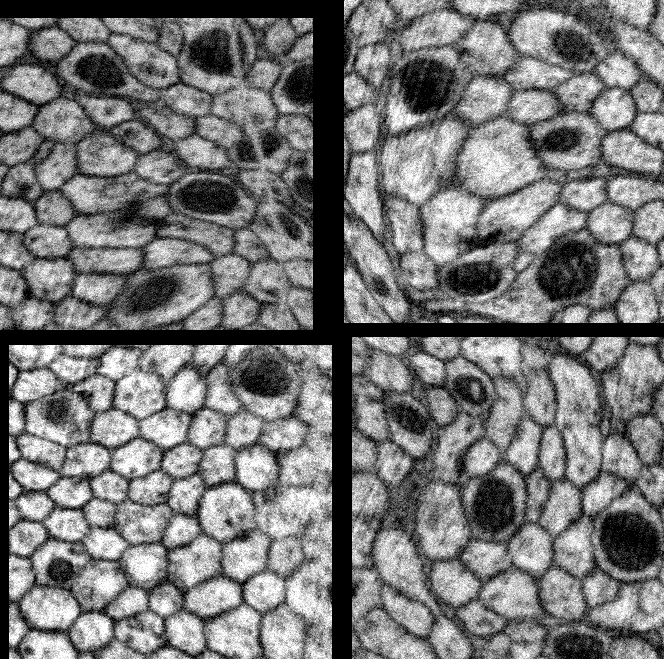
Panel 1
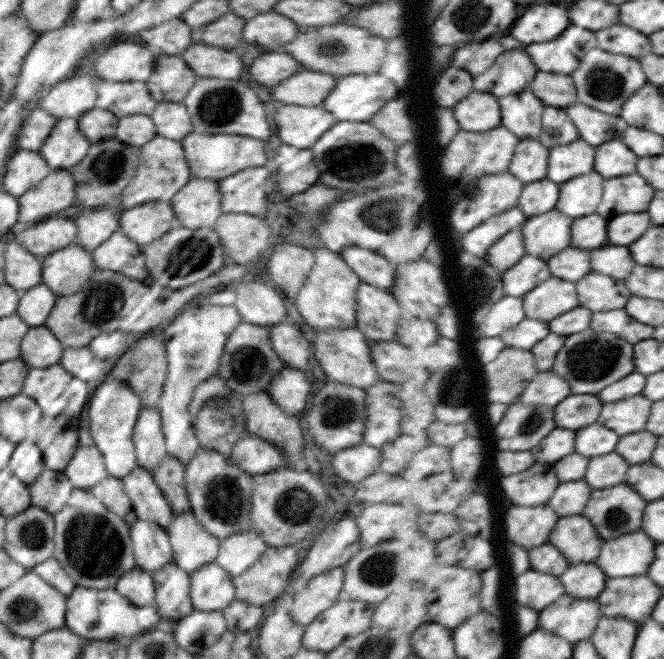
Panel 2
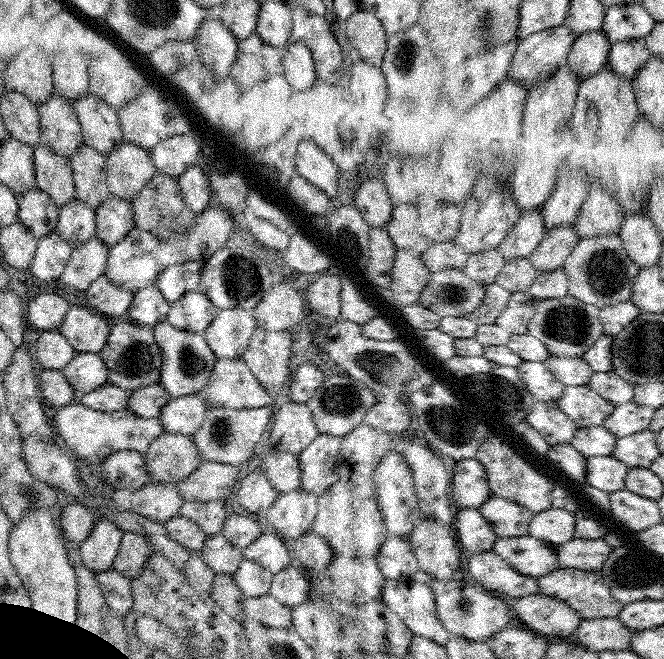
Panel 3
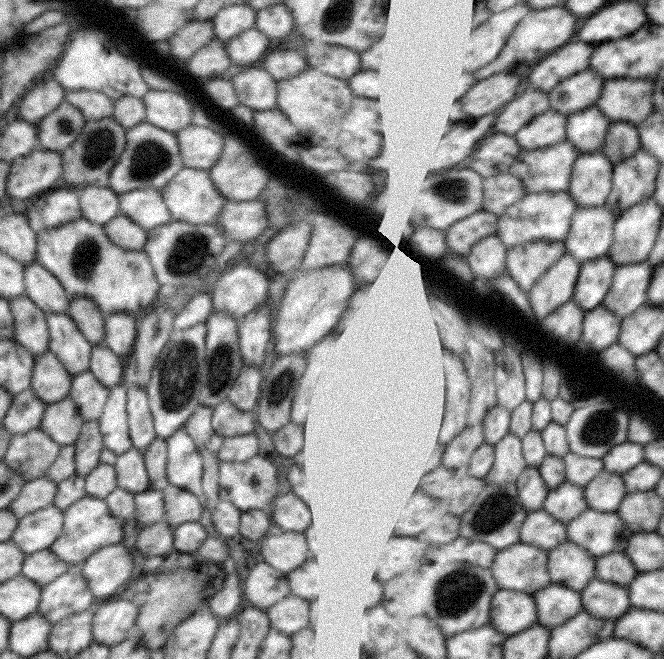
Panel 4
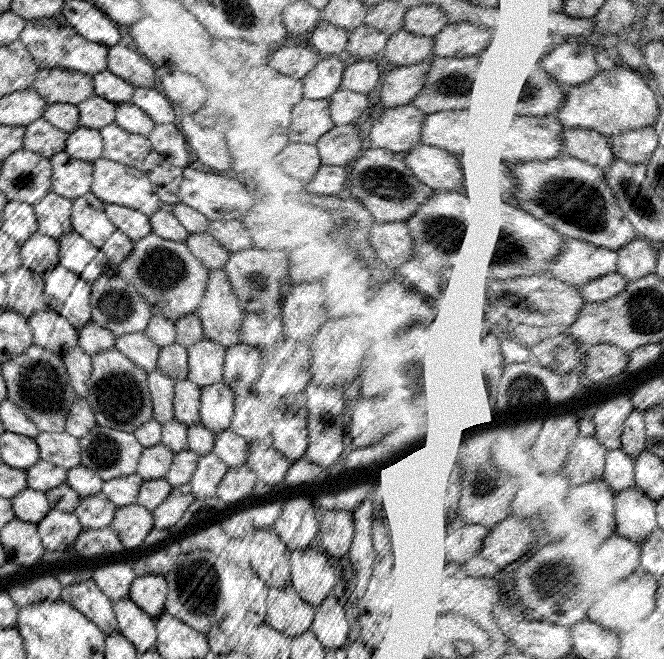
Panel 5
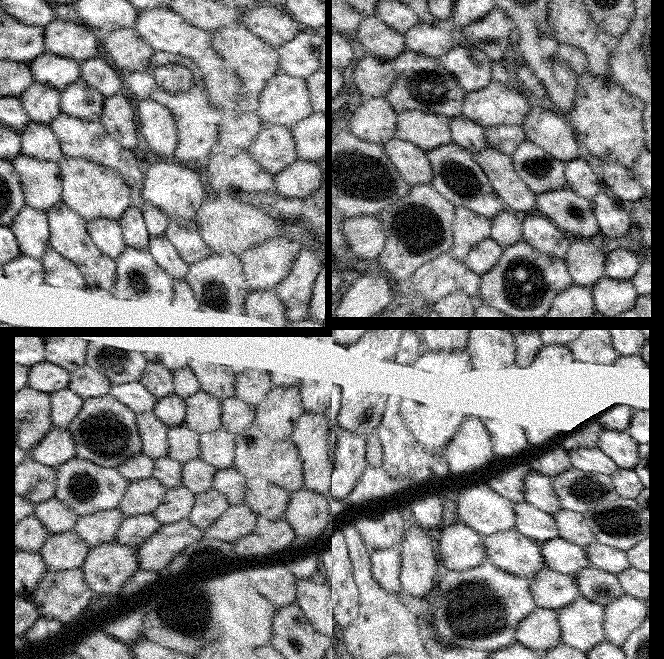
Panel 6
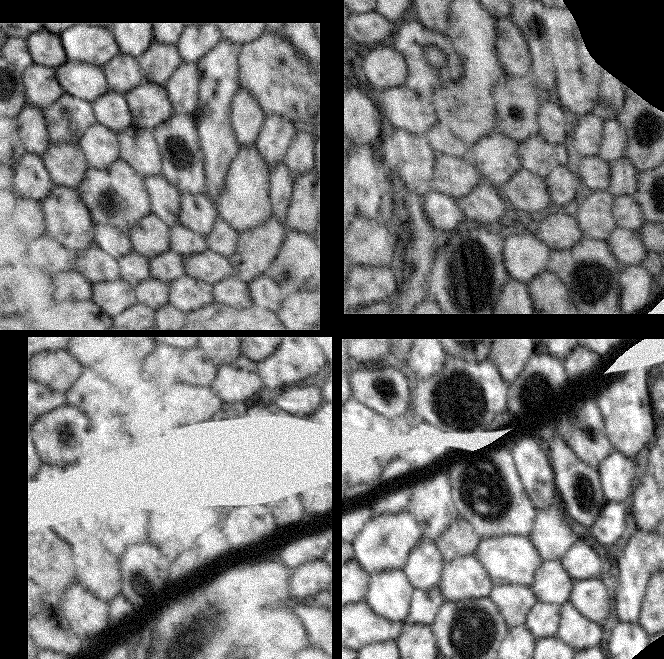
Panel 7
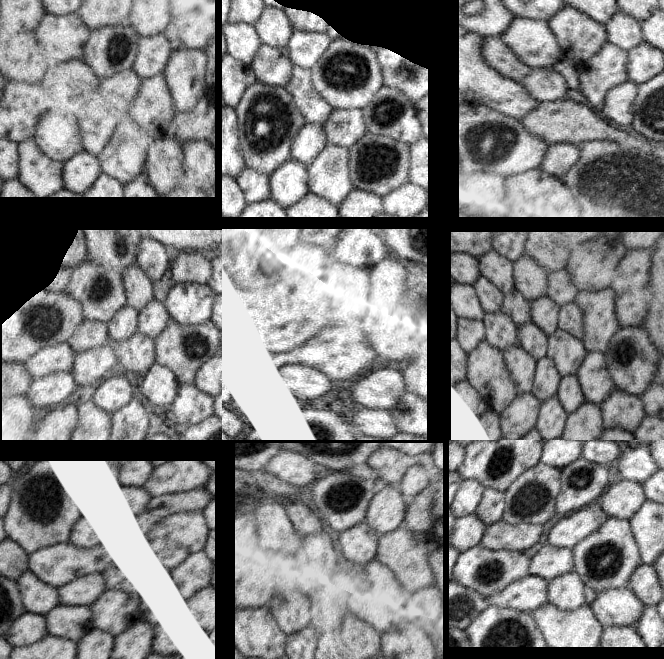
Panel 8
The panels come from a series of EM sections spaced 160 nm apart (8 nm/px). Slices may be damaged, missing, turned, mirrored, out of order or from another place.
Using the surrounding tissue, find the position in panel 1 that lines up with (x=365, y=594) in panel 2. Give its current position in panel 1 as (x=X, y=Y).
(x=363, y=611)

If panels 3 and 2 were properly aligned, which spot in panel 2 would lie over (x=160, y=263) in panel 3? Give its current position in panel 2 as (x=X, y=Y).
(x=98, y=269)

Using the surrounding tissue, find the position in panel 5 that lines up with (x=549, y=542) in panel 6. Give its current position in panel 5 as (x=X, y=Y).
(x=624, y=494)

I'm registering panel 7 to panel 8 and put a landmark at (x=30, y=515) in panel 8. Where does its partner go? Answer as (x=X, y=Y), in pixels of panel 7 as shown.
(x=277, y=55)

